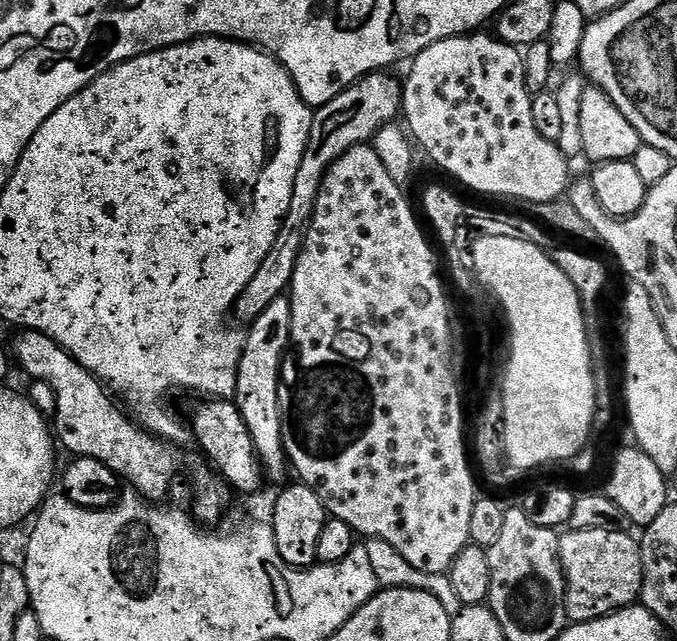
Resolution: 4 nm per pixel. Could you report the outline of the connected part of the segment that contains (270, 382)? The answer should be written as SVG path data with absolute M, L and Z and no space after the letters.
M287 295L274 298L262 314L252 321L244 338L244 353L238 374L235 403L240 405L240 413L254 438L256 453L260 456L260 465L269 481L287 481L290 476L288 455L282 442L282 418L278 390L280 389L280 369L284 366L286 353L292 343L292 301Z

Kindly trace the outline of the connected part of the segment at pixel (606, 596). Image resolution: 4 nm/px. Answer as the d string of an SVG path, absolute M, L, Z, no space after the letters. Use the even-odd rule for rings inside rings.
M568 530L560 536L560 565L564 567L566 590L566 610L572 624L585 624L617 612L619 608L633 607L639 601L644 585L642 554L637 537L628 532L614 530Z

